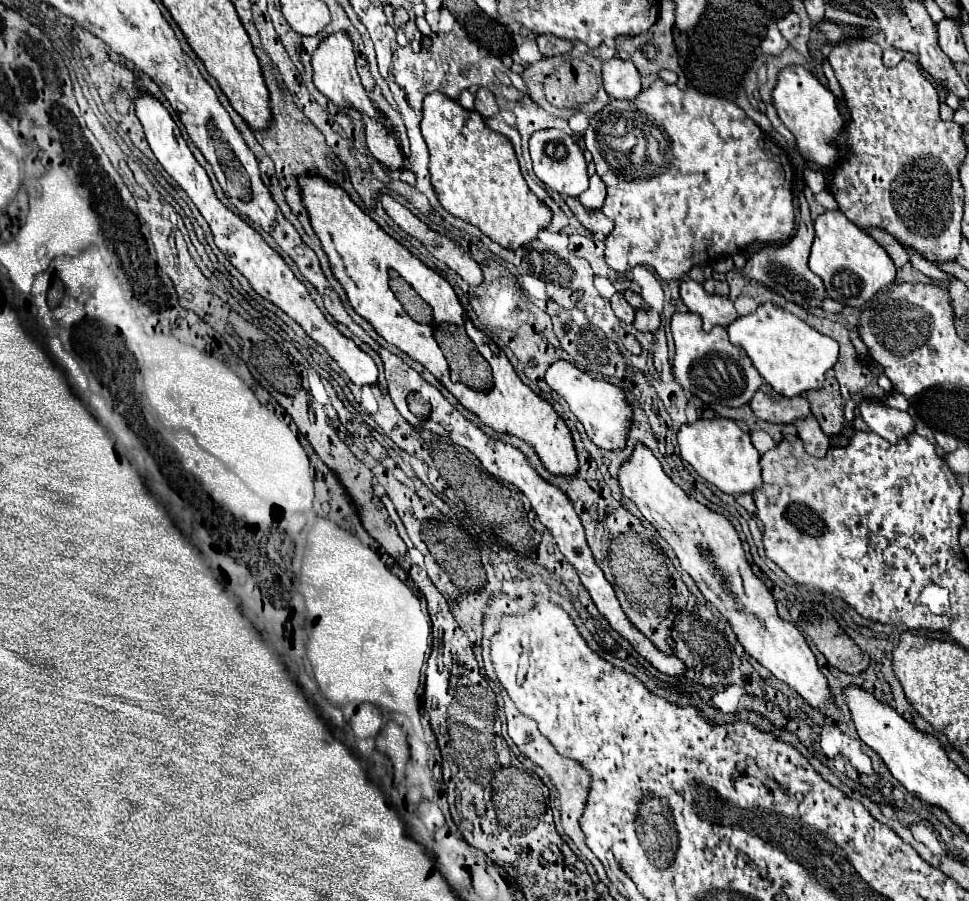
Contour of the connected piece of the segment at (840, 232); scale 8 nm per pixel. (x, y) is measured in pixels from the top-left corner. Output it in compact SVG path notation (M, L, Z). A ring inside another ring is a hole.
M832 210L824 212L814 222L816 238L810 252L810 270L816 272L826 286L826 292L832 300L842 302L846 306L864 306L886 286L896 282L896 266L888 252L864 230L854 228L842 212Z

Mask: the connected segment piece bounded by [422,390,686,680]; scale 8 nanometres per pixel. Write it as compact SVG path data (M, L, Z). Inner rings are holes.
M434 390L434 396L430 396L428 402L432 404L432 414L428 416L428 420L426 420L426 424L424 424L422 428L428 430L428 432L432 432L432 434L446 436L452 444L458 444L458 446L470 450L470 452L482 462L482 466L484 466L492 476L496 476L496 478L500 478L500 480L504 480L504 482L514 484L516 488L520 488L520 492L530 500L530 504L532 504L536 516L538 516L538 520L540 520L540 522L550 530L550 534L554 536L554 540L556 540L560 552L564 554L564 558L576 568L576 572L578 572L578 576L580 576L584 588L590 592L590 596L592 596L596 608L598 608L600 614L608 620L608 624L612 626L612 630L616 630L624 640L628 640L628 642L632 644L632 648L634 648L642 658L646 658L658 672L662 672L662 674L666 674L666 676L674 676L674 678L678 678L678 680L686 678L686 664L684 664L680 658L676 658L676 656L668 656L668 654L660 652L660 650L628 620L628 616L626 616L624 610L620 608L620 602L618 602L618 598L616 598L616 594L614 594L614 588L606 582L602 570L596 566L596 562L594 562L594 558L592 558L592 552L590 552L590 548L588 548L588 544L586 544L586 538L584 538L584 528L582 528L582 524L580 524L580 520L578 520L578 516L576 516L576 512L574 512L574 508L572 508L572 502L566 498L566 494L560 492L556 486L544 482L544 480L534 472L534 468L528 464L526 456L524 456L520 450L516 450L516 448L512 448L512 446L508 446L508 444L502 444L502 442L498 442L498 440L488 438L482 430L478 430L472 422L468 422L448 400L444 400L444 396L442 396L438 390Z

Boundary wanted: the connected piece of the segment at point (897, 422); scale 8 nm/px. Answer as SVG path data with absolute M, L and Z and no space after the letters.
M864 400L860 404L860 414L862 414L864 422L870 426L870 430L876 432L878 436L882 436L884 440L888 440L890 444L894 444L894 442L898 442L898 438L914 432L914 420L910 418L908 412L888 408L882 402Z

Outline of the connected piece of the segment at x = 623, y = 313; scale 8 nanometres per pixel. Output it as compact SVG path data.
M616 292L616 294L610 298L610 304L612 304L614 314L616 314L622 322L628 322L628 324L634 322L634 308L630 308L630 304L624 300L624 296L622 296L620 292Z

